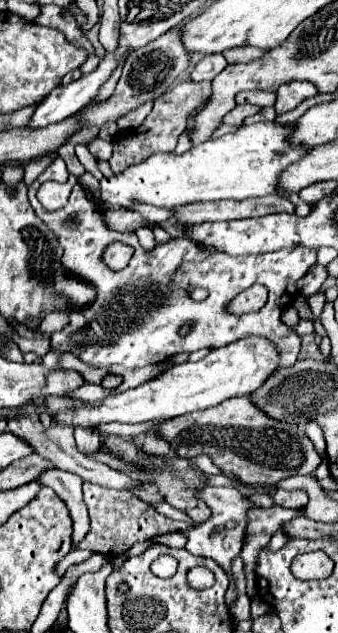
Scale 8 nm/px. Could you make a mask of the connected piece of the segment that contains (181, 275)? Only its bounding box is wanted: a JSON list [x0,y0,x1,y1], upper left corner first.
[29,157,317,369]

